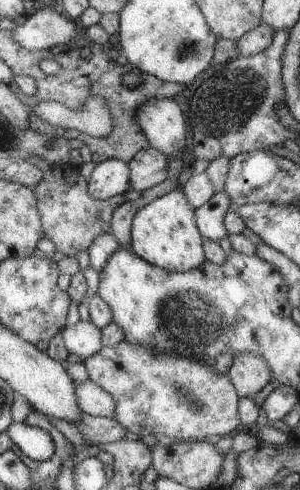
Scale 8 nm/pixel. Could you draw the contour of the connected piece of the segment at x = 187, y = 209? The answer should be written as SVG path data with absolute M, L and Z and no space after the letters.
M179 187L137 211L132 220L129 248L152 265L168 272L186 273L206 261L204 239L195 220L194 208Z

